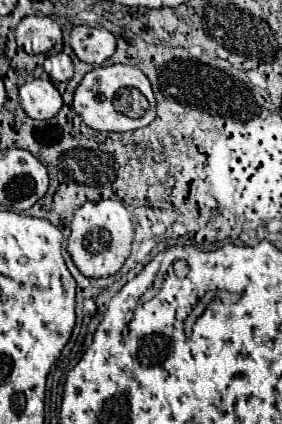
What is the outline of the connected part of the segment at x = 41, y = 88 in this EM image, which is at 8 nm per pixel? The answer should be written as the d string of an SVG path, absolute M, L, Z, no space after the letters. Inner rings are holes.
M33 79L19 89L19 101L33 119L51 119L59 113L63 99L49 79Z

